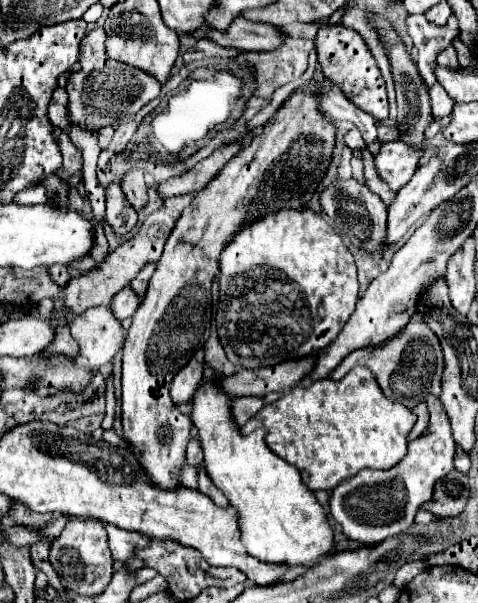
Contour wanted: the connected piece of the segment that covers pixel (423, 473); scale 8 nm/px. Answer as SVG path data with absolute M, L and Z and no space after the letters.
M436 396L426 400L430 410L430 436L420 436L408 444L406 456L388 470L364 470L352 480L336 486L330 496L330 510L342 532L356 542L382 542L408 530L418 508L430 500L438 478L446 476L454 464L456 444L452 440L448 416Z

